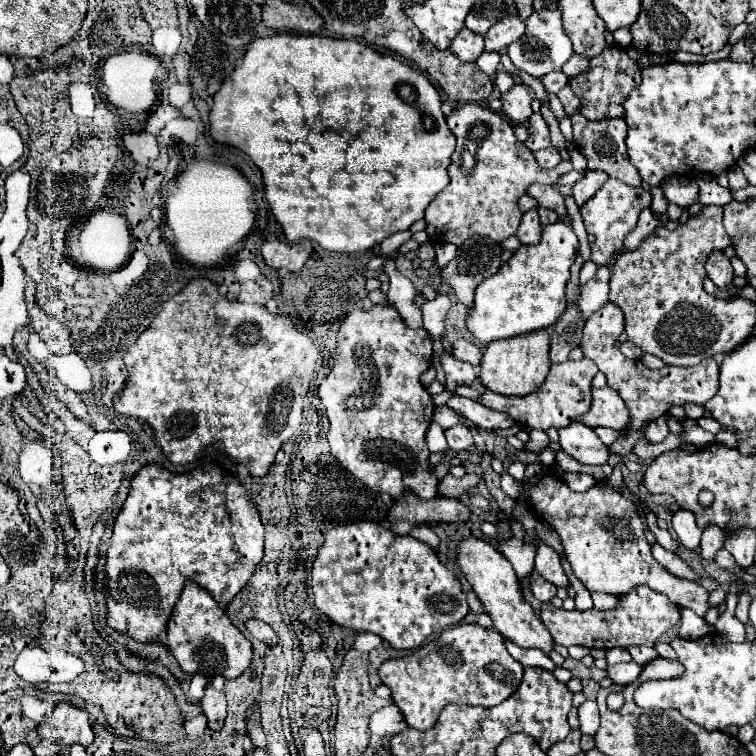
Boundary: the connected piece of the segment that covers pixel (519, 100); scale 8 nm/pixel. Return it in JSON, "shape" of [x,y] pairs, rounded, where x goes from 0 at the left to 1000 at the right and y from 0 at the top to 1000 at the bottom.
{"shape":[[[681,110],[671,123],[663,126],[665,152],[679,163],[697,163],[702,155],[702,126],[697,112]]]}

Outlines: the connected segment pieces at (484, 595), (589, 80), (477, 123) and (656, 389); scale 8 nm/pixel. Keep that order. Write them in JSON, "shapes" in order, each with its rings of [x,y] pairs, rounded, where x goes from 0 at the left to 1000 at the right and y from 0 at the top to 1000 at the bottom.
{"shapes":[[[[618,710],[604,721],[604,745],[620,769],[623,779],[639,798],[642,811],[649,816],[655,835],[660,835],[665,843],[676,845],[687,856],[710,856],[718,864],[726,864],[731,858],[731,845],[724,835],[724,829],[713,821],[713,816],[705,811],[702,800],[694,795],[689,784],[687,766],[676,750],[676,745],[644,716],[631,710]]],[[[811,60],[811,62],[800,62],[800,67],[795,73],[790,73],[790,78],[782,78],[779,91],[774,97],[758,102],[753,107],[753,115],[769,134],[766,149],[779,160],[795,160],[795,157],[806,157],[806,155],[824,155],[824,149],[827,149],[824,136],[832,128],[832,123],[840,115],[845,115],[845,110],[848,110],[845,86],[824,65]]],[[[612,136],[591,155],[594,173],[604,181],[604,194],[597,205],[594,247],[583,253],[573,269],[562,276],[565,311],[570,319],[589,319],[610,324],[628,308],[649,313],[663,321],[665,316],[681,311],[689,282],[681,282],[681,269],[694,258],[697,247],[705,242],[734,245],[739,234],[758,224],[755,213],[742,213],[734,224],[713,221],[705,200],[687,189],[679,165],[663,152],[639,142],[634,136]]],[[[800,401],[787,411],[771,435],[769,462],[774,472],[784,475],[792,491],[803,499],[803,509],[813,515],[832,541],[832,570],[853,570],[853,565],[869,552],[882,546],[885,536],[933,536],[951,515],[951,483],[943,475],[933,475],[922,485],[874,485],[872,491],[856,488],[843,475],[829,475],[813,456],[824,440],[824,414],[813,401]]]]}

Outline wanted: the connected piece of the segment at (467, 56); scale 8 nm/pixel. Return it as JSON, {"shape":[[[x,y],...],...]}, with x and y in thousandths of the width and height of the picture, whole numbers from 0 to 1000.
{"shape":[[[610,38],[607,46],[599,52],[594,65],[612,83],[626,83],[639,70],[639,49],[631,44],[623,44],[620,38]]]}

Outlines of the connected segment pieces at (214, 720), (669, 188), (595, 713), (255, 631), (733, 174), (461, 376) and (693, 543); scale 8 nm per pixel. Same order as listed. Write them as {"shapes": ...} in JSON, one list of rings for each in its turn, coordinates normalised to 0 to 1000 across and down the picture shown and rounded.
{"shapes":[[[[274,906],[271,919],[266,925],[266,938],[269,938],[269,946],[274,948],[274,962],[279,967],[290,967],[295,962],[298,935],[300,935],[298,917],[295,914],[284,914],[279,906]]],[[[893,231],[890,237],[882,237],[880,242],[874,242],[874,250],[885,269],[893,269],[901,274],[911,274],[911,271],[922,269],[922,263],[925,263],[922,237],[906,237],[906,231],[901,231],[901,234]]],[[[774,927],[766,935],[766,954],[769,954],[769,967],[774,972],[787,972],[792,962],[792,938],[787,927]]],[[[327,819],[327,821],[324,821],[324,829],[327,829],[327,835],[329,835],[337,845],[343,845],[343,848],[348,848],[348,851],[353,851],[353,853],[366,853],[366,840],[364,840],[364,835],[358,832],[358,827],[353,827],[351,821]]],[[[972,218],[972,221],[964,226],[964,247],[967,247],[967,250],[983,250],[983,247],[988,247],[988,245],[991,245],[991,239],[985,237],[980,221]]],[[[571,446],[573,452],[573,471],[582,472],[583,483],[589,488],[589,496],[591,496],[591,512],[583,522],[578,522],[573,530],[575,536],[586,536],[591,528],[597,528],[597,520],[602,517],[604,509],[620,509],[628,499],[631,499],[631,491],[628,485],[623,485],[620,480],[612,480],[593,468],[585,455],[583,446]]],[[[898,673],[896,679],[890,679],[890,702],[896,705],[898,718],[906,726],[922,726],[925,716],[927,716],[927,700],[919,692],[919,681]]]]}

